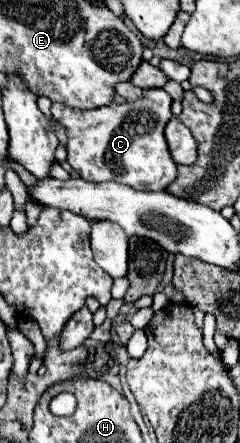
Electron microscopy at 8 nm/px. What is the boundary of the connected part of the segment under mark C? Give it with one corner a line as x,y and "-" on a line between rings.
153,88
147,90
145,96
137,102
109,104
105,108
95,108
95,110
75,110
63,104
53,104
51,112
67,130
69,136
67,162
83,180
91,180
91,182
115,180
137,190
165,190
177,178
177,164
173,162
163,136
163,128
171,118
171,102
173,102
171,96
163,88
161,90

